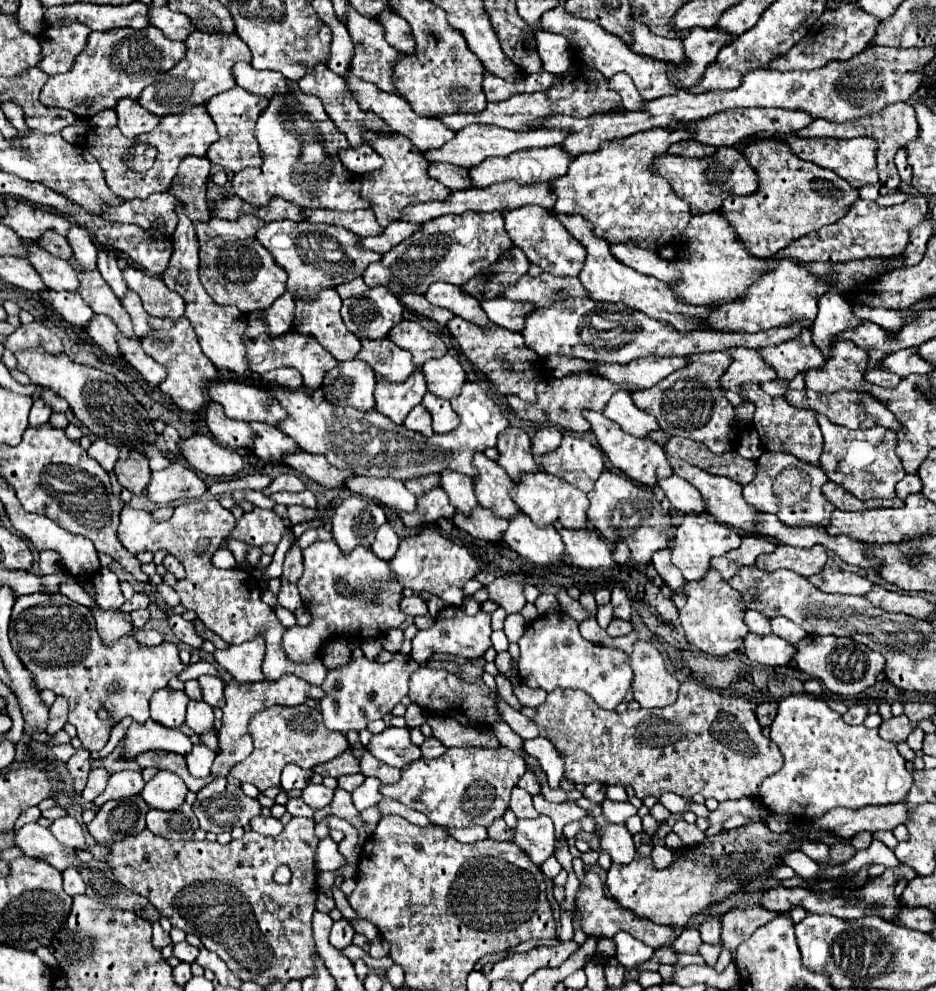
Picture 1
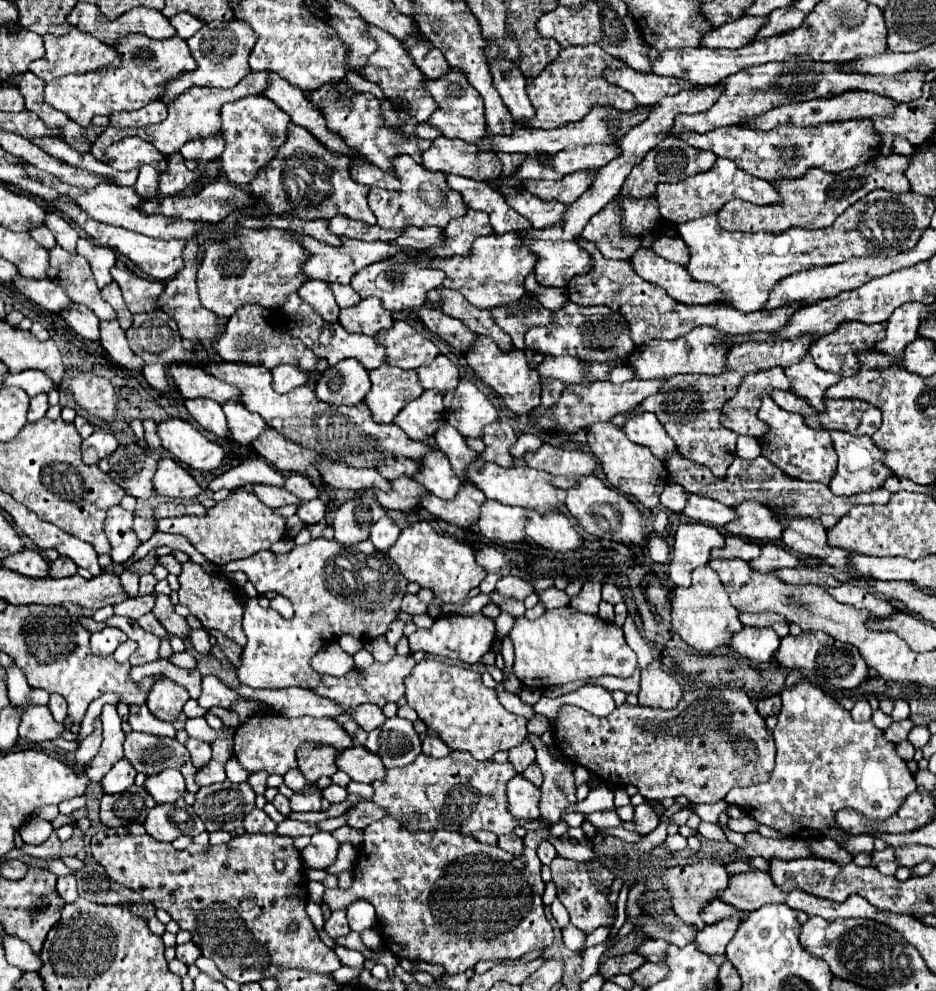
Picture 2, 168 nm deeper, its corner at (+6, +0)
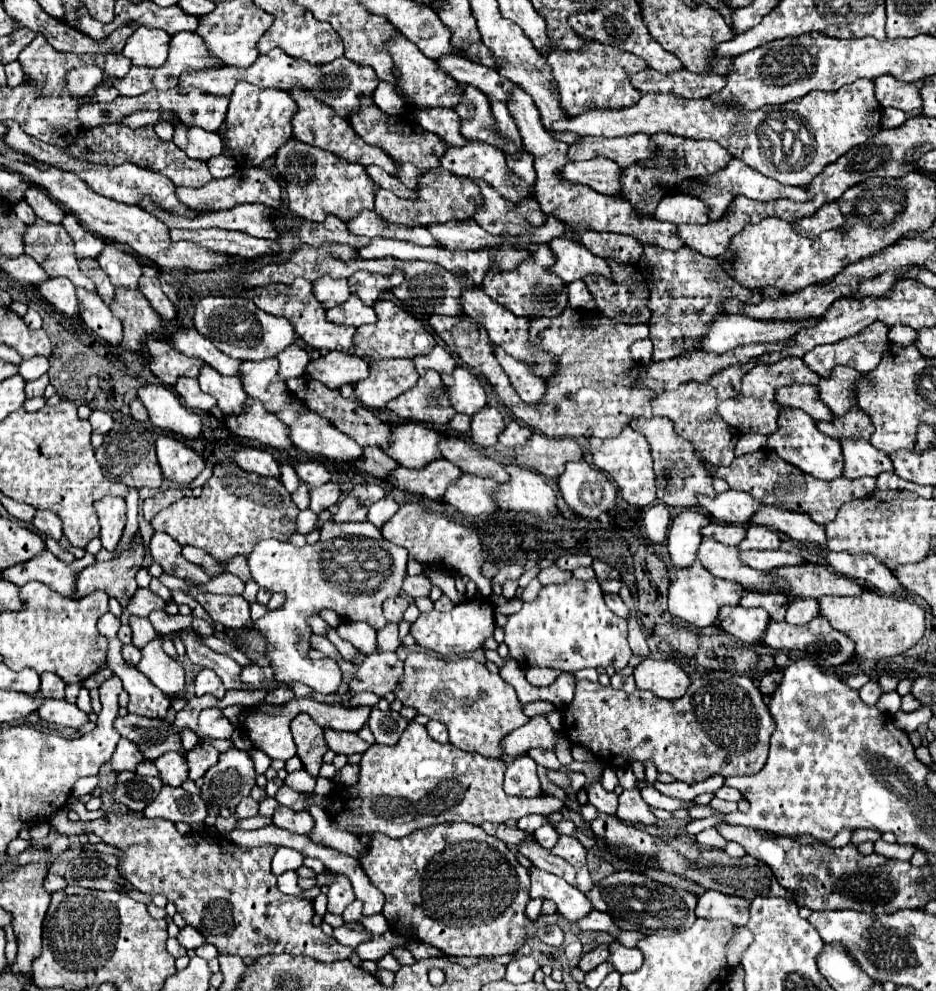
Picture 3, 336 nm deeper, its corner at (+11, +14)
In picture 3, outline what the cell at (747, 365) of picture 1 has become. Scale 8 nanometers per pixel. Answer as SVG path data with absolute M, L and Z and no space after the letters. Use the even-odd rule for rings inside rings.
M783 357L773 365L755 365L741 381L741 391L733 399L725 399L719 403L719 415L733 425L739 433L761 433L767 435L777 429L777 403L775 403L775 389L781 385L793 383L817 383L817 373L813 373L803 359L797 357Z

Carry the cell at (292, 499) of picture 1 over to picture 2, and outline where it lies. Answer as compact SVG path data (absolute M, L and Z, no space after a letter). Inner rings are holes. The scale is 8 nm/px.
M254 485L252 491L256 493L256 497L266 503L268 507L282 507L282 505L288 505L288 503L300 503L296 499L296 495L290 495L290 491L286 489L280 489L280 487L272 487L272 485Z

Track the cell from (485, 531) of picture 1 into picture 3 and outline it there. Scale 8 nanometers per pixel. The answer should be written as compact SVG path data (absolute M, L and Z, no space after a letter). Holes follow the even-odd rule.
M441 459L433 465L429 465L429 469L397 467L391 473L391 479L403 491L419 493L419 495L439 501L439 499L443 499L443 493L447 491L447 487L453 485L461 475L463 475L463 471L457 465L449 463L447 459Z

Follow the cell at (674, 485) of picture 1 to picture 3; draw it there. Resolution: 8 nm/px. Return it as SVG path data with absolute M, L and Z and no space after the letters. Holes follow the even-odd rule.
M725 491L715 495L715 499L697 495L697 499L701 511L715 517L717 521L727 521L727 523L747 523L749 517L763 505L761 501L739 491Z

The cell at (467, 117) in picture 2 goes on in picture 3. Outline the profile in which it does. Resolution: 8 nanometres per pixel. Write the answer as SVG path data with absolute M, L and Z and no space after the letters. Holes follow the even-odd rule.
M459 83L459 89L461 101L453 107L453 111L459 115L461 135L465 139L485 141L497 147L497 137L493 137L493 115L489 113L489 101L485 101L485 95L473 85Z

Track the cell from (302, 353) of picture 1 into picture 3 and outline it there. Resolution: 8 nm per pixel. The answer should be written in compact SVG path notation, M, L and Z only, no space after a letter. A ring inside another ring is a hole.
M209 295L203 297L195 307L195 329L213 341L217 349L225 355L243 359L243 361L261 361L267 357L275 357L285 347L297 341L297 333L293 325L285 317L275 317L271 313L261 311L253 299L241 295Z

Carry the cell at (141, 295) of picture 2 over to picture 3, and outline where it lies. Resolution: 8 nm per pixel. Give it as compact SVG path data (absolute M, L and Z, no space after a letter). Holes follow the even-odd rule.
M109 243L103 251L101 257L97 257L101 269L109 275L111 283L115 287L123 287L123 289L137 289L139 277L143 275L141 265L135 257L131 257L131 253L117 249L113 243Z

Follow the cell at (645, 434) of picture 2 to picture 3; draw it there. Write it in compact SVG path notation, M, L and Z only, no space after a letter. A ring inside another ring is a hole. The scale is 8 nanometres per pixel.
M637 417L631 421L631 429L645 435L651 455L655 459L655 479L657 479L657 499L665 505L681 505L691 507L697 505L695 495L707 495L715 497L715 491L711 487L711 475L703 469L703 461L693 453L693 445L679 437L673 431L673 423L667 417Z

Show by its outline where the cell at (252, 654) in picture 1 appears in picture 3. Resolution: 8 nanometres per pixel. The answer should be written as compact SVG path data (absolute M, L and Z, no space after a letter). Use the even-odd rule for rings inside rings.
M325 521L319 533L319 541L305 547L295 547L293 543L277 539L263 539L247 555L247 563L251 577L259 587L287 595L281 607L267 611L267 615L257 619L253 625L267 643L265 657L269 659L275 681L299 681L327 695L337 691L343 675L333 659L309 659L311 627L307 625L307 619L331 609L341 619L365 621L371 627L381 629L387 623L381 605L385 599L401 593L401 581L407 575L407 551L387 541L377 527L369 525L369 521Z

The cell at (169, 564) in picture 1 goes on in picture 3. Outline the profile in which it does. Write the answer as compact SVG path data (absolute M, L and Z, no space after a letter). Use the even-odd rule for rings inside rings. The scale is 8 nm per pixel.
M155 533L153 539L151 539L151 555L153 559L163 567L165 573L169 575L175 575L175 577L181 577L181 579L201 579L203 577L203 583L207 583L211 577L199 567L199 565L193 565L189 563L183 555L181 555L181 545L165 535L165 533Z

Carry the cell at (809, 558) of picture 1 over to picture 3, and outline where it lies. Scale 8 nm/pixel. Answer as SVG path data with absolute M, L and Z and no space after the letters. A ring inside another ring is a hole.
M749 525L747 537L737 547L741 551L745 551L745 549L779 549L779 545L781 545L781 539L775 531L771 531L767 527Z

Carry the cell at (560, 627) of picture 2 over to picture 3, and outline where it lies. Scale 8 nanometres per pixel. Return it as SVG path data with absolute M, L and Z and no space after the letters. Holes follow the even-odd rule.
M571 579L565 585L543 587L539 597L523 603L519 613L507 617L505 643L509 655L523 667L551 667L579 671L585 667L623 669L633 655L627 643L627 621L617 617L603 601L597 579Z

